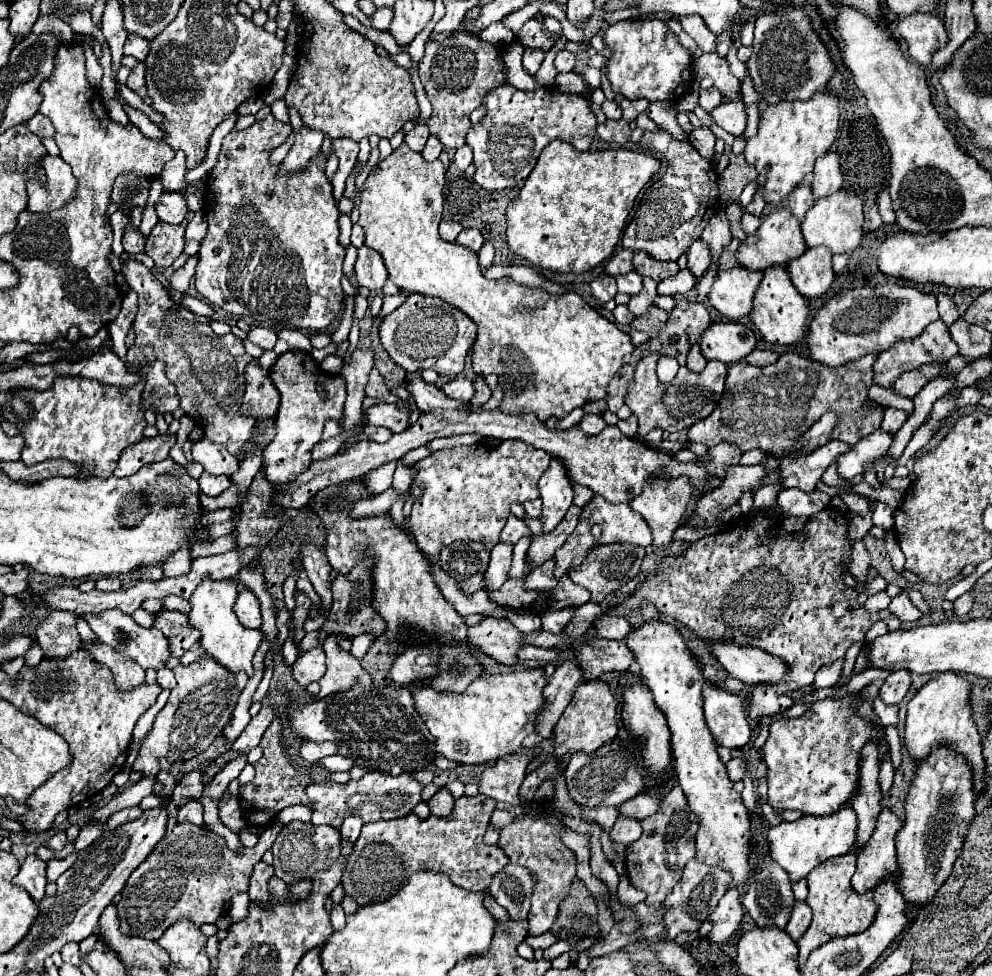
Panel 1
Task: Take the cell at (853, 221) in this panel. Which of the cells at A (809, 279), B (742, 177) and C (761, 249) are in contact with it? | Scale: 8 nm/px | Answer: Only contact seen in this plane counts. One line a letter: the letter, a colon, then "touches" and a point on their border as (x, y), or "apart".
A: touches (823, 246)
B: apart
C: touches (803, 235)

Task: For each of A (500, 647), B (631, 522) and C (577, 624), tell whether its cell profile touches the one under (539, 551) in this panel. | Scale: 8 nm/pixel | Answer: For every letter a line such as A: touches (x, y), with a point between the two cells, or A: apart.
A: apart
B: touches (570, 532)
C: apart

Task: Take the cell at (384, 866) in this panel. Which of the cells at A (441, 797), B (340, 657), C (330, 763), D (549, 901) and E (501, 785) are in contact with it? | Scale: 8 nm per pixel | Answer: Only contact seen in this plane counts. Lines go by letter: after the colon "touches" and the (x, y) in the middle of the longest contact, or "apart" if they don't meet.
A: touches (448, 814)
B: apart
C: apart
D: touches (503, 852)
E: touches (489, 796)

